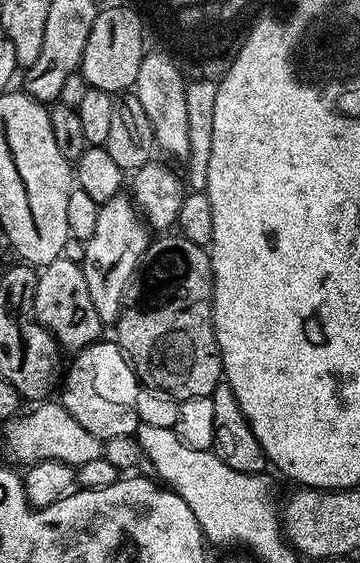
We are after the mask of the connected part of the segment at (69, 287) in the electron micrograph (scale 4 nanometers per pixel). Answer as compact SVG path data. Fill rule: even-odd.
M64 255L42 266L35 296L35 318L55 336L64 350L78 351L104 336L105 326L93 307L89 286L85 283L83 266Z

